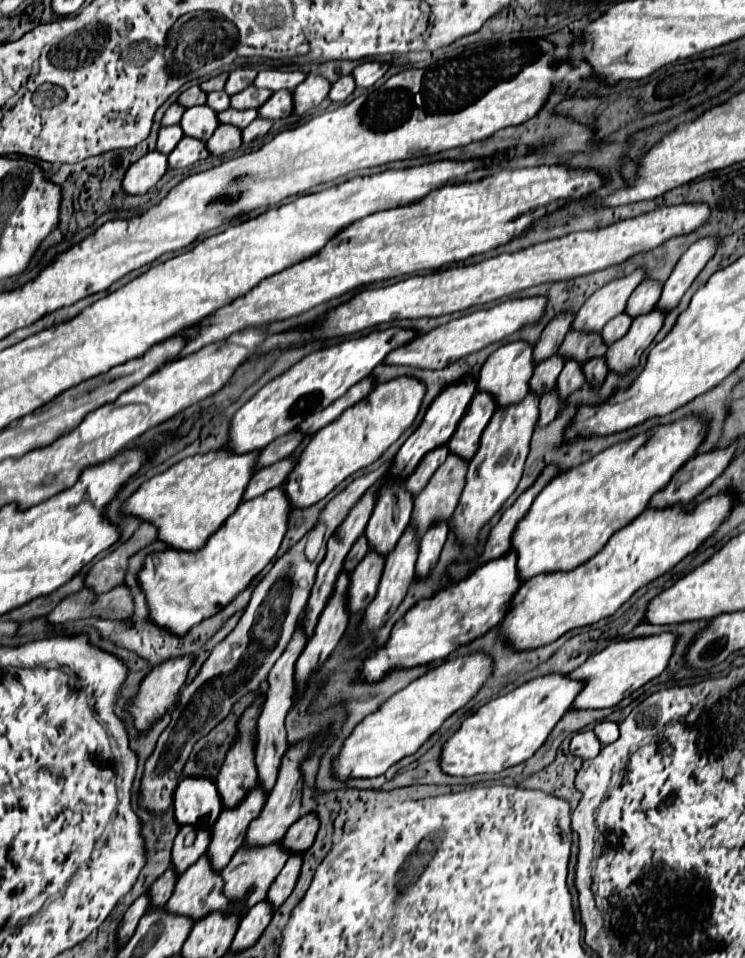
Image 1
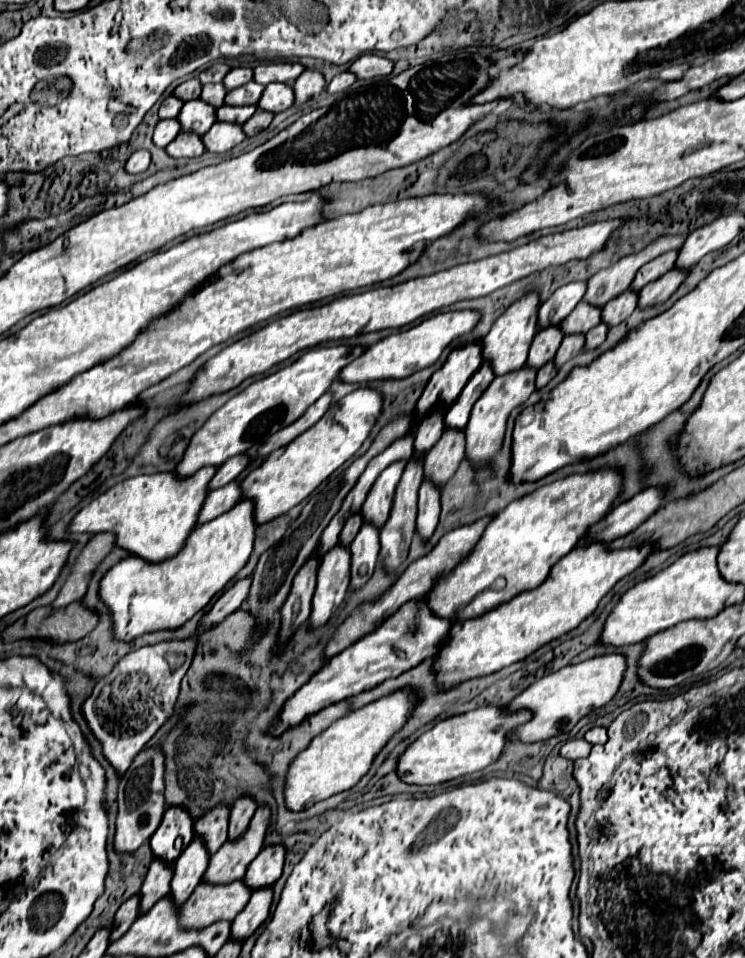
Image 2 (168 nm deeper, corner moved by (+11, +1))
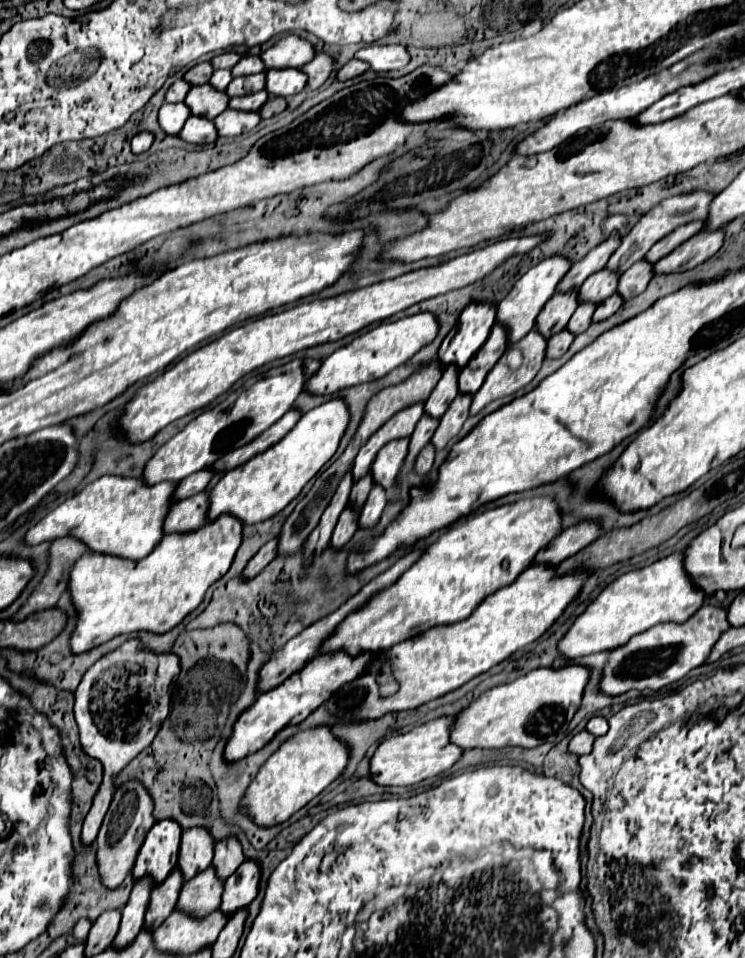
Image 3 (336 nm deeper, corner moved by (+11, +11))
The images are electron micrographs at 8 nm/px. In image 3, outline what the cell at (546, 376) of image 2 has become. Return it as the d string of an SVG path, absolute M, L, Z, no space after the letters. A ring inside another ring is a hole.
M560 331L554 337L550 337L548 349L546 349L546 359L560 359L568 351L572 341L574 341L574 335L570 335L568 331Z

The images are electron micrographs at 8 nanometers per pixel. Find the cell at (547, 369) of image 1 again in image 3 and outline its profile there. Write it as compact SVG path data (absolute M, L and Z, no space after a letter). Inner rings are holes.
M578 291L554 293L552 299L546 303L546 307L540 311L540 315L536 317L536 331L544 339L550 339L552 335L566 329L566 323L570 321L572 313L578 307L576 295L578 295Z

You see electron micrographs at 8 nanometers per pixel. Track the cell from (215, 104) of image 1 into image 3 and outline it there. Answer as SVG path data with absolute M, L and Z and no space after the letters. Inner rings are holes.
M218 69L210 77L210 85L216 87L216 89L220 89L220 91L226 91L226 87L228 87L230 81L232 81L232 75L230 75L228 69Z

